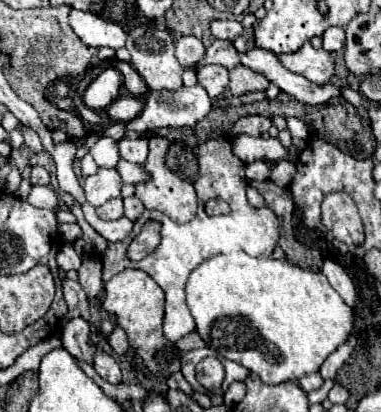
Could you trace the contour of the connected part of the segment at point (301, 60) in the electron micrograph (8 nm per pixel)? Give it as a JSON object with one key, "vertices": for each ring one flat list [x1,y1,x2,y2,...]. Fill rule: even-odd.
{"vertices":[[311,42,303,44,297,52,281,54,279,62,293,74,301,74,315,84,325,84,333,76,333,56,325,50,315,50]]}

